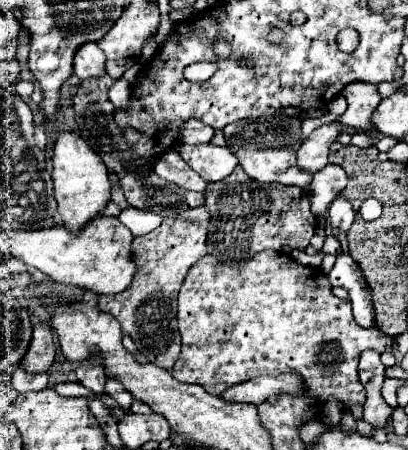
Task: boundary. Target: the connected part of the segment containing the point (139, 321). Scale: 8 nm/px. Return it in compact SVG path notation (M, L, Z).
M207 206L191 208L173 218L163 218L161 226L149 234L137 236L133 240L133 256L135 256L135 278L129 290L113 296L97 296L99 310L111 314L121 322L123 334L129 334L141 354L155 366L171 370L175 360L179 358L181 338L177 330L177 292L187 270L203 258L207 252L207 226L211 214L207 214Z

